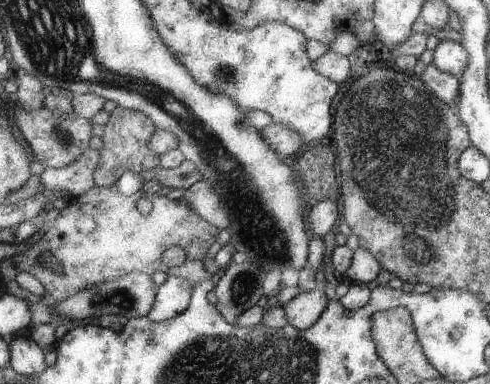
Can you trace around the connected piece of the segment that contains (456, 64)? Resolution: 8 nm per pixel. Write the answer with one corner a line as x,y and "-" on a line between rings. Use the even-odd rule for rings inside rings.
443,40
434,49
433,62
440,70
461,77
468,68
470,54
462,43

